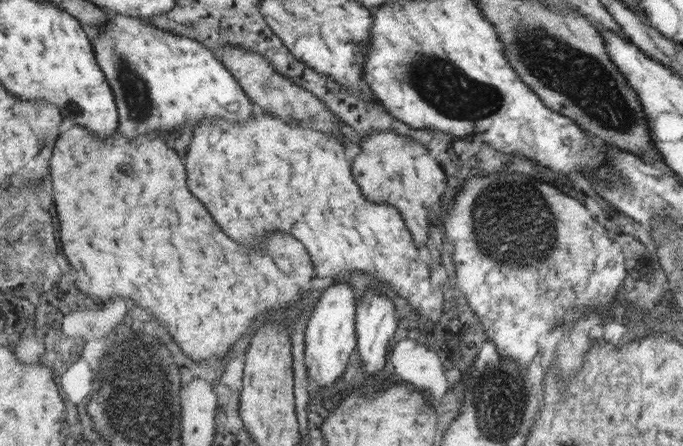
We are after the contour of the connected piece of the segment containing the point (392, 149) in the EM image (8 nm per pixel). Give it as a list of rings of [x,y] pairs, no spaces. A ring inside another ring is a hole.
[[[392,129],[372,131],[360,143],[360,154],[354,158],[352,174],[362,195],[374,203],[388,203],[400,211],[404,223],[411,229],[416,245],[426,245],[426,230],[430,216],[440,218],[440,198],[446,190],[446,174],[440,170],[438,160],[422,146],[420,141],[400,135]]]

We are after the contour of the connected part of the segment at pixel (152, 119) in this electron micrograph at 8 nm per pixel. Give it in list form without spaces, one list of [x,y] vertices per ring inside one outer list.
[[[111,12],[107,26],[99,30],[95,50],[99,56],[99,64],[103,66],[112,88],[115,89],[120,111],[120,130],[128,132],[128,136],[132,138],[158,128],[162,132],[181,130],[186,122],[194,128],[200,121],[214,117],[244,123],[252,115],[250,100],[246,98],[246,94],[242,94],[242,86],[236,76],[223,64],[216,52],[198,39],[164,32],[150,26],[149,22],[140,17]]]

